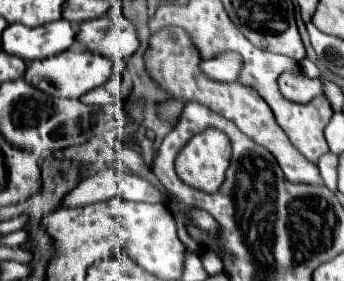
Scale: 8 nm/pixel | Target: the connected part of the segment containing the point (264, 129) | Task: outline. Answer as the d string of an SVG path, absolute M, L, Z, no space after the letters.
M166 27L162 31L156 31L148 41L144 61L146 61L148 75L160 87L172 91L182 101L196 101L196 103L206 105L214 113L232 121L252 141L266 147L276 157L276 161L278 161L278 165L284 171L288 181L308 183L308 185L320 185L322 183L322 177L318 177L318 167L312 161L306 161L306 157L302 157L292 147L286 133L276 125L274 113L270 113L268 103L252 87L246 87L238 81L236 83L222 83L222 81L212 81L206 77L206 73L200 69L200 61L202 61L200 51L196 49L196 45L192 43L190 35L184 29Z

